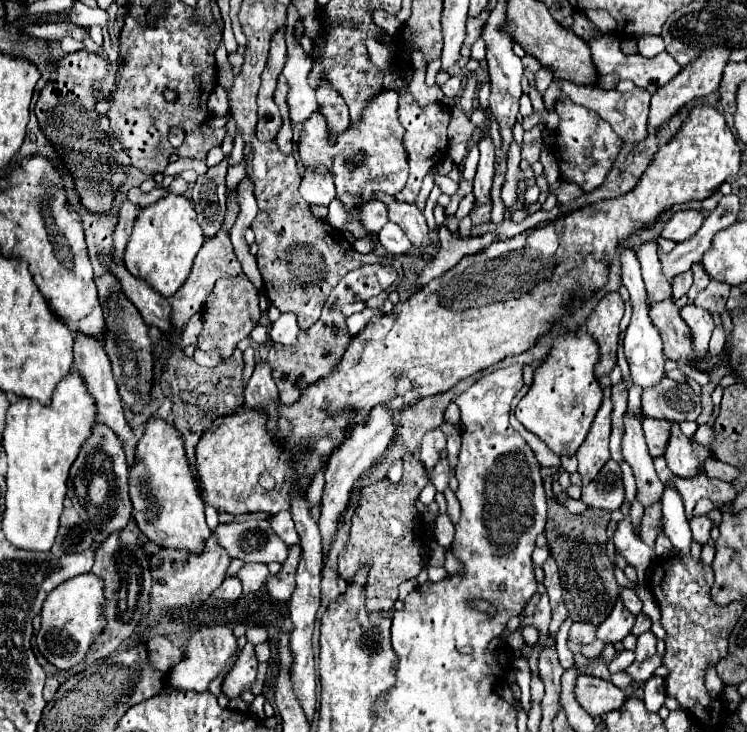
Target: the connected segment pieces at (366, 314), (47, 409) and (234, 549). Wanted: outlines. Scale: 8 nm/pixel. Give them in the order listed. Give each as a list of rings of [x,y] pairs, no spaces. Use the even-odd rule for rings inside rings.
[[[365,308],[363,312],[359,312],[359,314],[353,314],[353,316],[349,316],[347,318],[347,328],[349,328],[349,332],[355,336],[355,334],[359,334],[375,316],[383,316],[383,312],[381,310],[371,310],[371,308]]]
[[[75,372],[55,388],[51,406],[41,406],[35,400],[19,400],[9,406],[7,428],[3,432],[9,470],[1,528],[15,548],[31,552],[51,550],[67,494],[69,468],[79,454],[79,446],[89,438],[95,416],[91,394],[87,394],[83,380]]]
[[[235,520],[229,524],[219,524],[213,534],[217,534],[219,544],[231,554],[231,558],[241,558],[245,562],[285,562],[289,556],[289,546],[273,532],[269,520]]]

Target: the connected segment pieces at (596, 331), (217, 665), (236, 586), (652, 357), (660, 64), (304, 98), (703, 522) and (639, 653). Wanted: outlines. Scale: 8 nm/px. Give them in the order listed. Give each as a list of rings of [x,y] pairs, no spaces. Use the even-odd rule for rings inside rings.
[[[609,292],[587,318],[587,332],[599,344],[599,362],[595,366],[595,378],[607,376],[617,364],[619,322],[623,318],[623,300],[619,292]]]
[[[217,624],[215,626],[201,627],[199,632],[195,632],[189,638],[187,644],[187,658],[183,658],[173,670],[171,670],[171,686],[181,688],[181,690],[195,690],[195,692],[207,692],[209,684],[225,670],[225,666],[239,656],[239,646],[237,646],[237,636],[233,634],[230,626]]]
[[[229,576],[223,580],[223,584],[215,590],[215,598],[223,598],[223,600],[237,600],[241,596],[243,588],[241,588],[241,580],[237,576]]]
[[[625,250],[621,254],[621,264],[623,264],[623,286],[629,290],[631,294],[631,306],[633,306],[633,316],[631,322],[627,326],[625,338],[623,338],[623,348],[625,348],[625,356],[631,368],[631,378],[637,386],[641,388],[651,388],[657,386],[665,374],[663,364],[665,364],[665,356],[663,356],[663,342],[661,342],[661,334],[659,330],[655,330],[651,318],[649,318],[649,304],[647,304],[647,292],[643,286],[643,278],[641,278],[641,268],[639,268],[639,260],[635,256],[633,250]]]
[[[603,36],[599,40],[591,40],[589,42],[589,48],[591,48],[591,56],[593,56],[593,64],[597,68],[599,74],[617,74],[621,80],[633,80],[635,86],[655,94],[659,86],[665,86],[669,80],[673,80],[681,70],[683,66],[675,62],[675,58],[667,52],[661,52],[657,54],[655,58],[643,58],[641,54],[623,54],[621,48],[619,48],[619,40],[615,36]]]
[[[293,4],[287,6],[287,64],[283,68],[283,76],[289,82],[289,94],[287,102],[291,104],[291,120],[295,124],[305,122],[315,110],[317,110],[317,100],[315,100],[315,90],[309,86],[309,72],[313,68],[311,56],[307,56],[295,38],[291,38],[293,24],[297,20],[297,10]]]
[[[695,516],[695,518],[691,520],[693,540],[697,540],[699,544],[707,544],[711,528],[713,528],[713,520],[711,520],[709,516]]]
[[[645,632],[637,638],[637,650],[635,650],[635,660],[637,662],[643,662],[647,660],[649,656],[655,654],[655,644],[657,644],[657,638],[653,632]]]

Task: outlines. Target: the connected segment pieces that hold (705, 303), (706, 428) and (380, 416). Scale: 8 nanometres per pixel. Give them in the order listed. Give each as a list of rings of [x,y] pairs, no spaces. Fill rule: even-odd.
[[[711,280],[709,286],[707,286],[705,290],[701,290],[699,296],[697,296],[693,302],[695,302],[697,306],[709,310],[711,314],[723,312],[723,310],[725,310],[725,302],[727,302],[727,298],[729,298],[729,290],[731,290],[729,284]]]
[[[703,424],[703,426],[699,426],[699,430],[695,432],[695,440],[701,444],[701,446],[705,446],[707,450],[709,450],[709,456],[713,456],[713,452],[711,452],[711,442],[715,440],[715,428],[713,426],[709,426],[709,424]]]
[[[379,404],[375,406],[363,424],[357,424],[351,432],[351,436],[339,446],[339,450],[335,450],[329,458],[329,466],[327,466],[327,472],[325,472],[325,492],[323,492],[323,498],[321,498],[321,518],[319,518],[319,528],[321,528],[321,536],[323,536],[323,554],[329,552],[331,548],[331,542],[333,542],[333,534],[337,532],[337,520],[343,512],[343,508],[347,506],[349,502],[349,496],[351,496],[351,490],[353,490],[353,484],[361,478],[361,474],[365,474],[373,462],[377,458],[383,456],[383,452],[387,450],[387,446],[391,444],[393,436],[395,436],[395,422],[393,422],[393,412],[389,406],[385,404]]]

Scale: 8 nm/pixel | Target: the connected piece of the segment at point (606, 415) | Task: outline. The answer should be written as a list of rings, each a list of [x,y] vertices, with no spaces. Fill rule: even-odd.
[[[611,386],[603,388],[603,404],[593,420],[593,426],[583,442],[583,446],[577,450],[579,460],[579,474],[583,478],[583,484],[587,480],[591,482],[597,472],[609,462],[609,436],[611,436],[611,414],[613,414],[613,402],[611,402]]]

